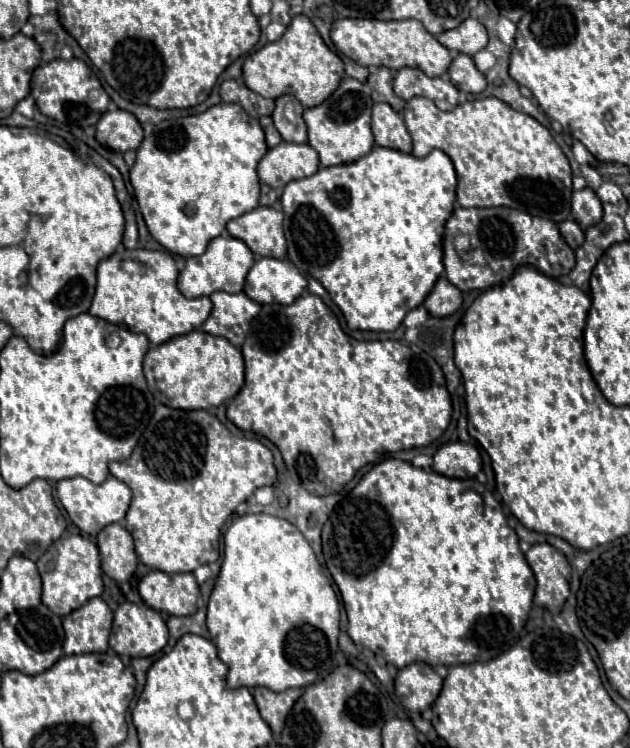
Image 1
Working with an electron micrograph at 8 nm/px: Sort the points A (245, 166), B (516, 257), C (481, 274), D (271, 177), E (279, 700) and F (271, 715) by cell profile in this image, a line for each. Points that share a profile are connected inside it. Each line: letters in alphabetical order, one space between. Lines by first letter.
A
B C
D
E F

